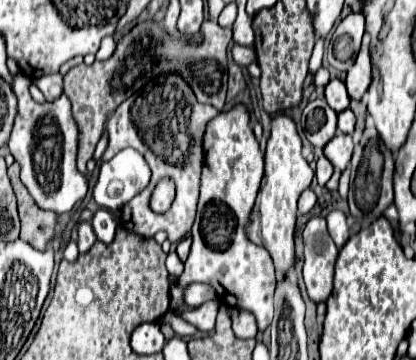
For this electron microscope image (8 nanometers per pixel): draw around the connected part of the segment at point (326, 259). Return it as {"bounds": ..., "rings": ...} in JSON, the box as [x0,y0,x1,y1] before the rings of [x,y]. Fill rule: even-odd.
{"bounds":[303,217,337,301],"rings":[[[313,217],[303,231],[305,263],[303,279],[311,301],[327,301],[333,289],[333,265],[337,261],[337,247],[327,233],[323,217]]]}

